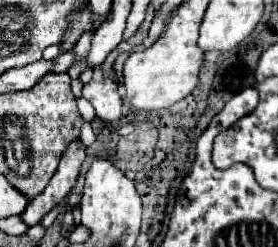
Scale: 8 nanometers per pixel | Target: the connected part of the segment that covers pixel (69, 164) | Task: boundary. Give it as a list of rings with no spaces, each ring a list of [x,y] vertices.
[[[75,139],[67,145],[67,151],[61,155],[59,167],[55,171],[55,175],[51,177],[49,185],[45,187],[45,191],[41,195],[37,195],[33,201],[29,201],[29,205],[25,207],[25,211],[21,213],[21,219],[25,221],[25,225],[37,225],[39,219],[49,213],[53,207],[57,207],[75,187],[75,181],[79,177],[79,169],[81,163],[85,159],[85,145]]]

